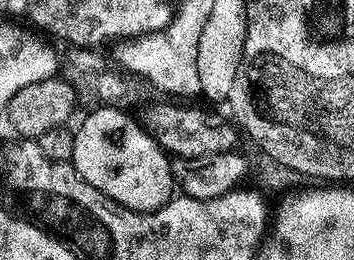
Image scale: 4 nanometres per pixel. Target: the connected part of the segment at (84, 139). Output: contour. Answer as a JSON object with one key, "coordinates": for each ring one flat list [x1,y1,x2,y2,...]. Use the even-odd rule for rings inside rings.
{"coordinates":[[96,108,74,129,73,158,77,174,101,194,134,212,155,212,173,196,168,153,122,108]]}

